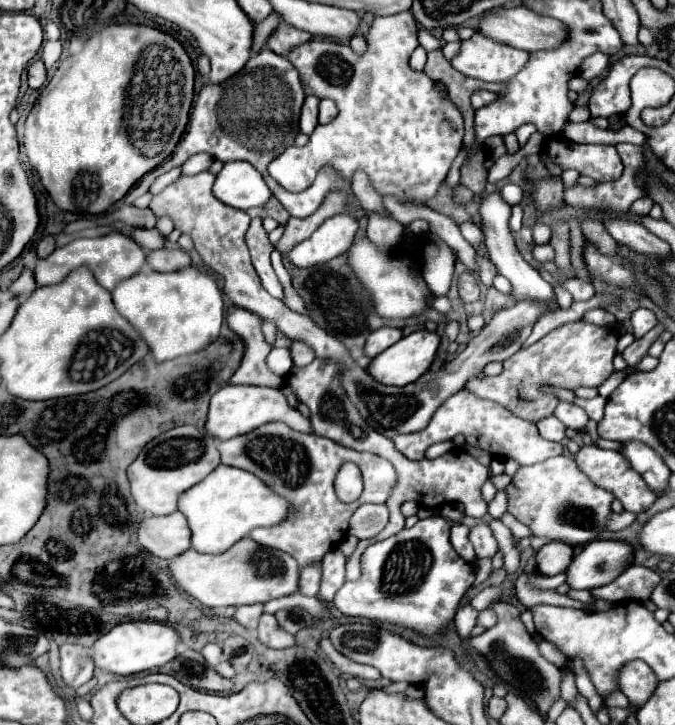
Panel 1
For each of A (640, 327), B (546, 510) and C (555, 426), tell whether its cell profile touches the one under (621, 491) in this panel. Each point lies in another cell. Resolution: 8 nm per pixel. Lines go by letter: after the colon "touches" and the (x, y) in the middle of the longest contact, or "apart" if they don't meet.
A: apart
B: touches (592, 480)
C: apart

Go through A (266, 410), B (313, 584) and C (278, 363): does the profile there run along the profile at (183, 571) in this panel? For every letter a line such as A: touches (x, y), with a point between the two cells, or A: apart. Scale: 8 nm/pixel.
A: apart
B: touches (298, 579)
C: apart

